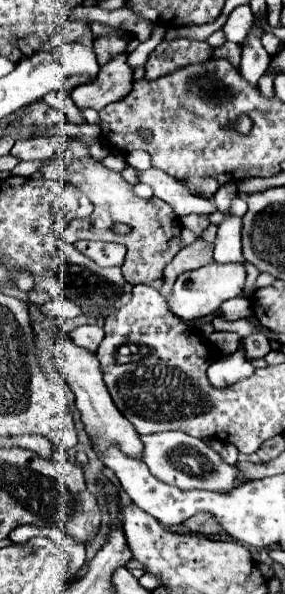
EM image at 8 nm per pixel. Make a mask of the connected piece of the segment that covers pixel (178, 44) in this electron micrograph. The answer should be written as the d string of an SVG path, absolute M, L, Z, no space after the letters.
M173 39L173 41L163 41L159 43L159 47L155 47L155 51L149 55L147 63L145 63L145 77L147 79L157 79L159 75L167 75L179 67L191 65L195 63L197 57L197 49L207 49L205 45L191 41L191 39Z

